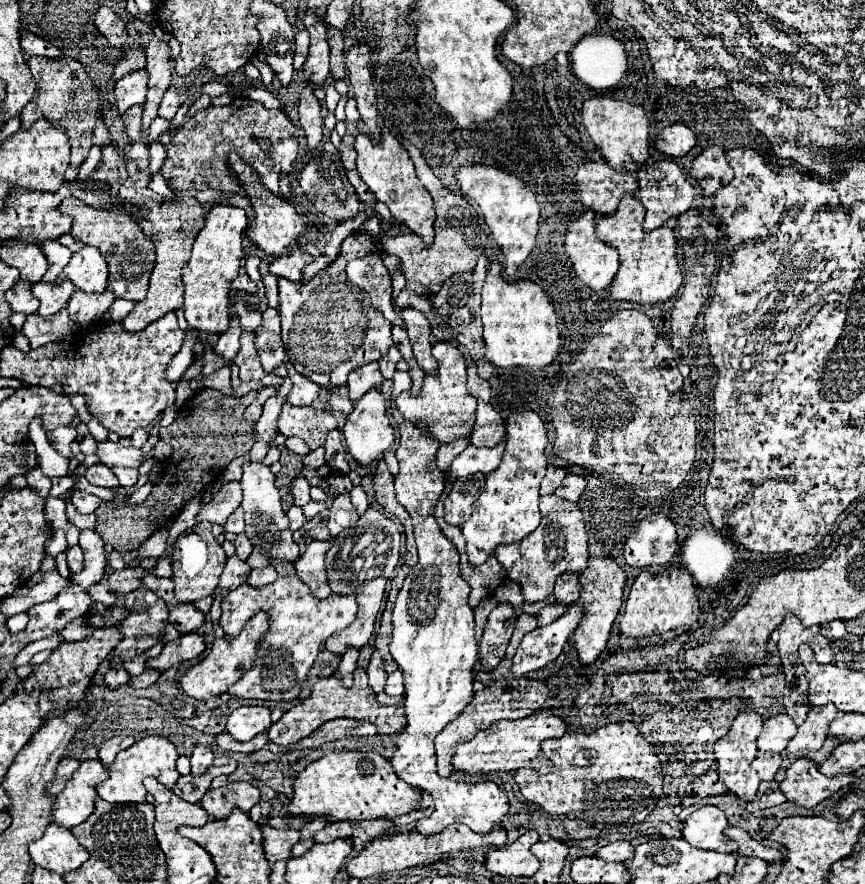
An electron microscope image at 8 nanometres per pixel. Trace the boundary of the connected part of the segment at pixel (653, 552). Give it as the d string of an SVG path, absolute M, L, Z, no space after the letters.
M651 514L639 522L635 532L627 539L623 556L628 565L645 569L667 564L677 548L675 524L663 514Z

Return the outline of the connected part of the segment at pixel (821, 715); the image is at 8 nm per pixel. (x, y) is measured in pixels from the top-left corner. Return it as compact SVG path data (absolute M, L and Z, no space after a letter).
M833 704L813 706L807 720L799 726L797 736L787 744L787 752L797 754L803 750L819 750L829 734L829 724L837 716L837 708Z

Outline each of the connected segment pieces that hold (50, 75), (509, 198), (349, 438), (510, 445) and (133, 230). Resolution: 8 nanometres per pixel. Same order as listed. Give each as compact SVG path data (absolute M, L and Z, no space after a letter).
M27 56L25 58L29 72L33 74L37 88L33 100L21 112L21 126L29 128L33 122L47 118L49 122L61 126L71 142L71 164L81 164L87 158L89 148L93 146L93 130L97 120L103 116L101 106L103 98L97 92L95 84L91 82L89 74L85 72L83 64L75 58L41 58L41 56Z
M487 164L459 168L457 182L463 194L479 204L485 224L489 226L495 242L501 246L505 254L505 272L508 275L515 273L535 246L539 228L539 204L535 200L535 194L517 176Z
M373 388L373 392L367 392L365 396L361 396L361 400L355 402L355 408L347 416L347 422L343 426L343 434L345 434L349 454L359 464L371 464L373 460L379 460L387 452L387 448L391 448L395 436L385 412L385 398L379 392L379 388Z
M517 412L507 418L507 448L497 470L487 474L485 492L473 504L473 516L461 526L471 566L481 566L497 546L513 544L531 534L541 520L539 486L547 470L547 430L535 412Z
M73 196L63 200L59 210L73 218L73 228L69 234L75 240L81 240L87 246L95 246L101 250L103 258L109 264L109 290L117 298L141 302L147 296L149 276L155 268L155 248L153 248L153 242L141 232L137 222L129 214L91 208Z

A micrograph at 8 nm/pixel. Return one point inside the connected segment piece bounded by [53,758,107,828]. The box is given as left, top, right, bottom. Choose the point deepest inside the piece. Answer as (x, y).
(74, 803)

